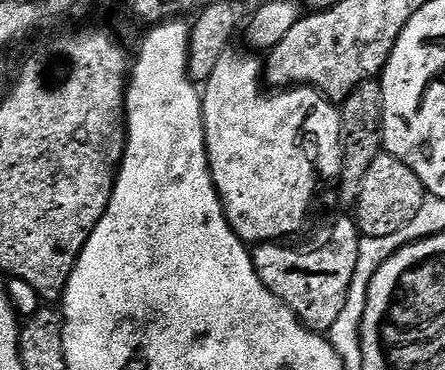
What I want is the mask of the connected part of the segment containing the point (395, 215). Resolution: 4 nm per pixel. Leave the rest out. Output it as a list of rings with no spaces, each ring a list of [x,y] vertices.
[[[382,151],[376,156],[374,163],[370,163],[370,171],[366,171],[360,184],[360,193],[354,198],[354,220],[363,236],[391,235],[393,231],[406,227],[406,223],[410,223],[410,219],[418,215],[418,207],[422,207],[425,196],[422,179],[418,179],[418,175],[410,171],[406,163]]]

